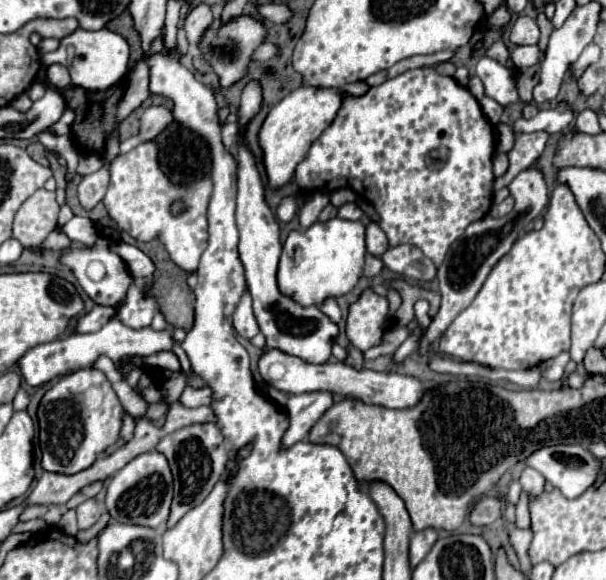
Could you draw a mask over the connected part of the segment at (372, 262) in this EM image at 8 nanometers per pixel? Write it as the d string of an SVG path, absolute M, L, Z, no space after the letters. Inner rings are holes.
M373 255L365 257L365 267L363 267L365 277L375 277L381 269L383 269L383 263L381 263L379 257L373 257Z

